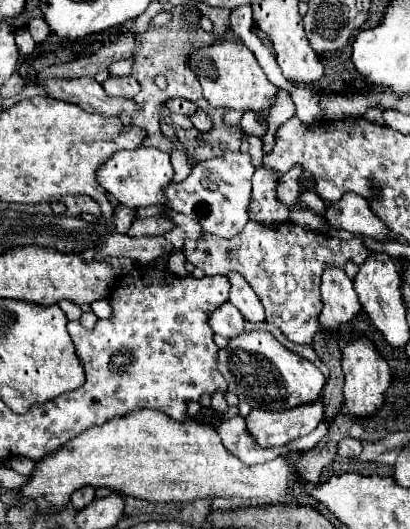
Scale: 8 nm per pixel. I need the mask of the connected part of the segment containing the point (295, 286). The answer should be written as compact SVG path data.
M249 221L235 239L219 239L203 233L199 239L185 241L183 253L195 267L205 271L205 275L227 275L229 271L241 273L259 295L267 321L275 323L293 343L311 343L315 331L319 329L319 283L323 269L329 263L343 267L345 261L361 265L369 255L361 241L331 239L323 233L305 231L293 223L263 227L253 221Z

